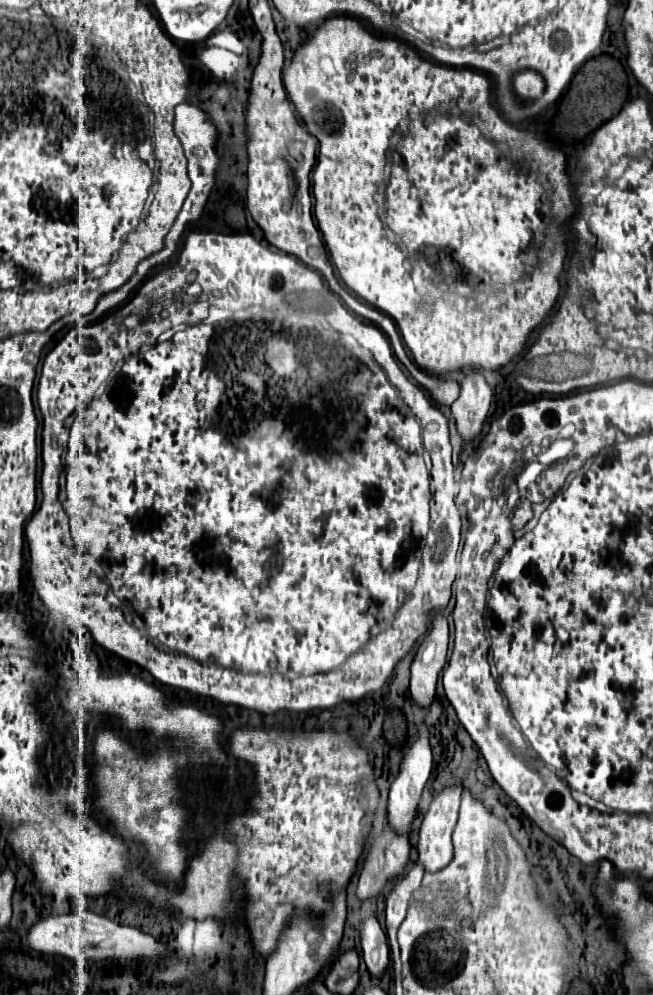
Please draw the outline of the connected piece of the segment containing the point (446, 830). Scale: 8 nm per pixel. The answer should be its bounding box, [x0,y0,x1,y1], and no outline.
[418,785,462,871]

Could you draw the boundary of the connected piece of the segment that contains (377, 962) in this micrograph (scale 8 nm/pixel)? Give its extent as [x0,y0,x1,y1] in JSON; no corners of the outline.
[360,915,388,977]

